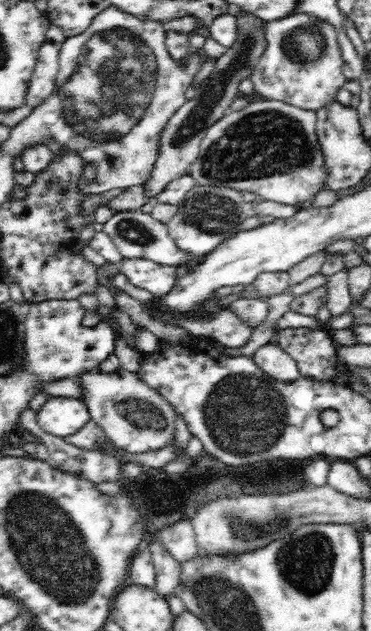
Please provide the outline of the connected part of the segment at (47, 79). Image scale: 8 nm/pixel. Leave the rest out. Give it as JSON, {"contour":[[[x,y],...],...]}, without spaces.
{"contour":[[[53,24],[49,26],[24,98],[24,104],[32,109],[39,106],[55,90],[56,76],[60,67],[60,48],[65,39],[62,28]]]}

